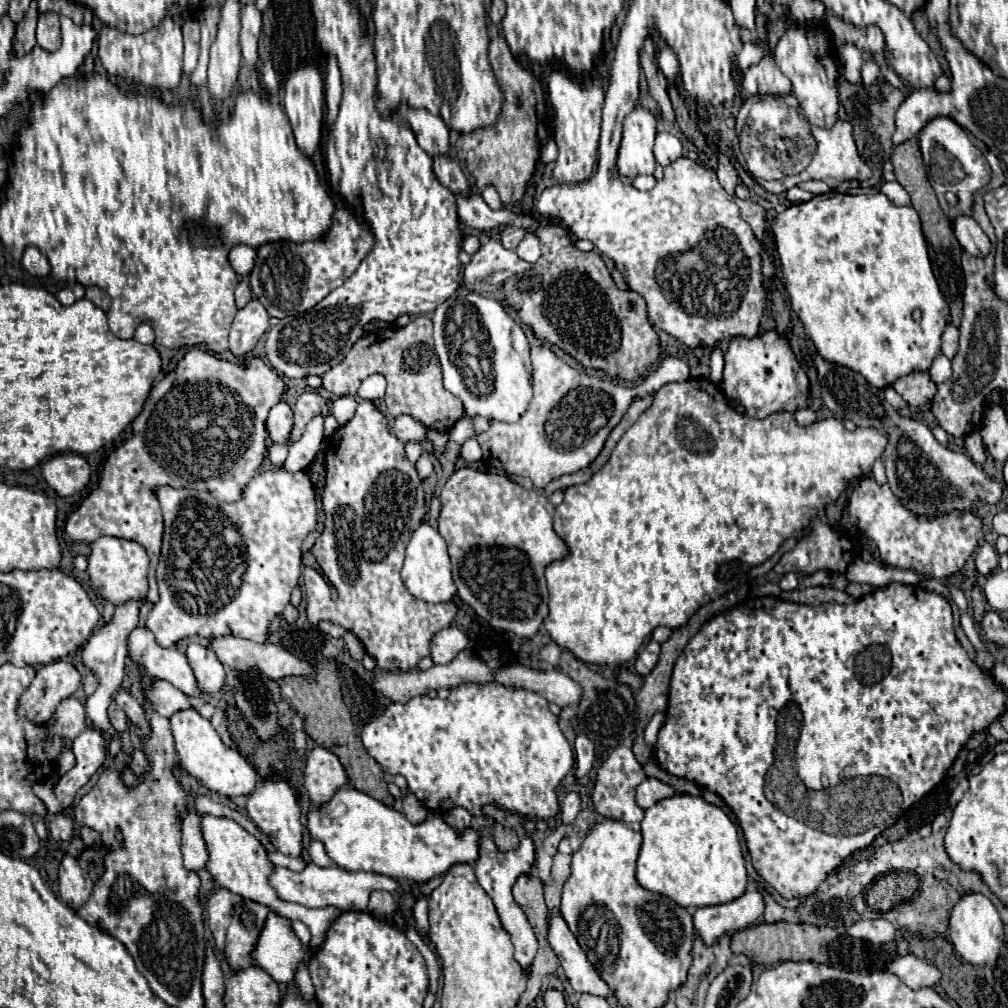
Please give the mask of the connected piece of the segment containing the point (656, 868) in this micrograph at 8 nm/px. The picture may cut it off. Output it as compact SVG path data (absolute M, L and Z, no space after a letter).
M675 794L645 810L641 822L643 846L637 860L637 882L663 894L683 908L715 906L745 894L747 870L735 824L727 814L701 796Z

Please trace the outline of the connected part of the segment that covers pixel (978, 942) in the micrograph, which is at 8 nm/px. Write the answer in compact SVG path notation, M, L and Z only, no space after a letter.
M967 894L955 904L951 912L949 932L951 932L951 942L955 952L959 952L959 956L969 964L977 964L977 966L997 964L1001 950L1005 948L1005 934L1003 934L1003 922L999 918L999 912L991 904L991 900L985 898L983 894Z

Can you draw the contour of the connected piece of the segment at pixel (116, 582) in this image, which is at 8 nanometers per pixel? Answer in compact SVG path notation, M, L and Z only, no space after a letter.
M101 536L91 544L91 556L89 556L89 578L93 588L99 590L99 594L113 602L115 606L129 600L129 598L145 598L147 592L147 566L149 558L145 550L131 540L123 538L111 538L111 536Z

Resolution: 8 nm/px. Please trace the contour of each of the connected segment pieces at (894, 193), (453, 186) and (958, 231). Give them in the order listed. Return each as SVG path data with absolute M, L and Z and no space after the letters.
M885 182L879 190L883 194L887 194L887 198L897 206L907 206L909 204L909 194L903 190L903 186L899 182Z
M435 156L433 170L435 170L437 180L451 192L469 192L469 182L457 160L447 158L447 156Z
M957 216L953 220L953 234L959 240L961 248L973 256L983 258L989 252L989 246L991 246L989 238L971 216Z

